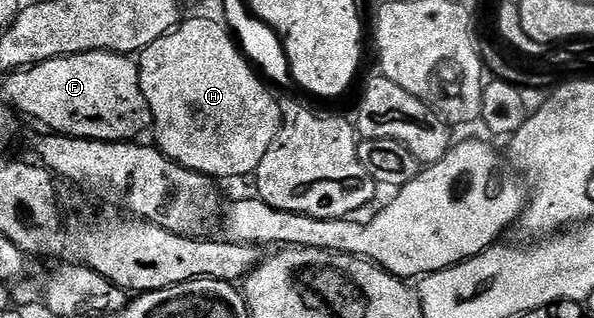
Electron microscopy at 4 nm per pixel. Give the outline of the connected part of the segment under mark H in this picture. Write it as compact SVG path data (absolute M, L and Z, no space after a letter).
M193 18L190 22L189 19L182 21L176 30L173 30L170 34L164 34L162 38L155 40L155 44L151 44L146 50L141 51L139 55L141 87L143 88L143 96L149 105L152 129L154 131L157 129L155 145L165 157L172 162L179 163L183 168L194 170L197 174L204 174L205 177L214 180L220 180L220 178L245 178L248 174L249 177L256 175L263 156L267 156L267 148L271 148L275 136L281 131L281 102L278 99L273 99L272 92L274 93L274 91L259 77L258 71L254 69L249 59L239 49L238 43L231 37L230 31L220 21L218 22L212 22L209 18Z

